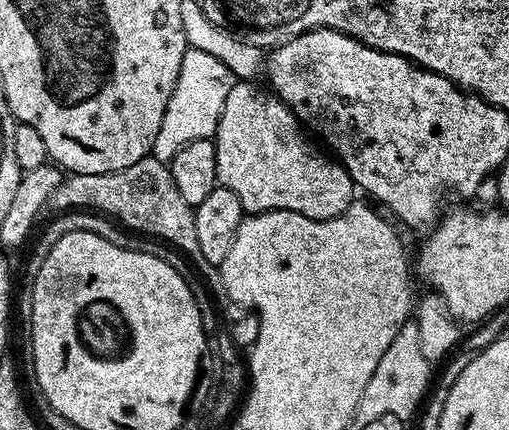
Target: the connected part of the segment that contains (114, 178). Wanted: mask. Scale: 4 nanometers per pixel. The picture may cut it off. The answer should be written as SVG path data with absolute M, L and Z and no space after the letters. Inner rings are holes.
M146 157L135 165L131 165L125 171L115 173L103 173L102 175L74 175L62 178L59 189L47 197L44 210L49 213L64 213L70 209L96 209L114 220L120 221L126 228L137 233L144 233L149 237L156 237L166 244L172 245L182 256L199 256L199 241L195 238L195 217L193 208L187 201L183 201L179 191L175 189L175 183L169 173L166 164L158 159Z

